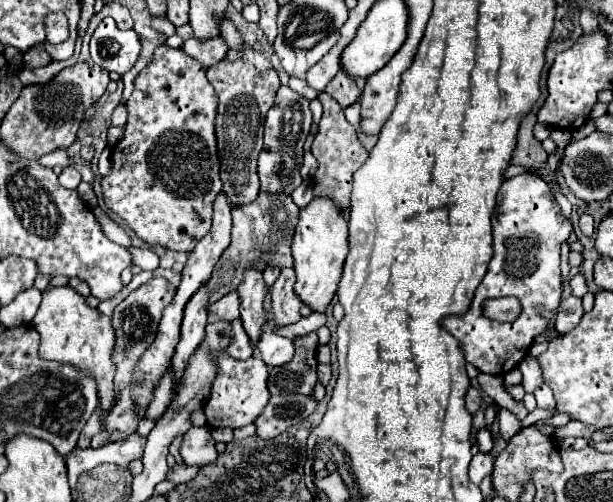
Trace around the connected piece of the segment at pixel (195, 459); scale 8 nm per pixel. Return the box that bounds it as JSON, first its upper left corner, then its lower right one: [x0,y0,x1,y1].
[180,427,218,467]

